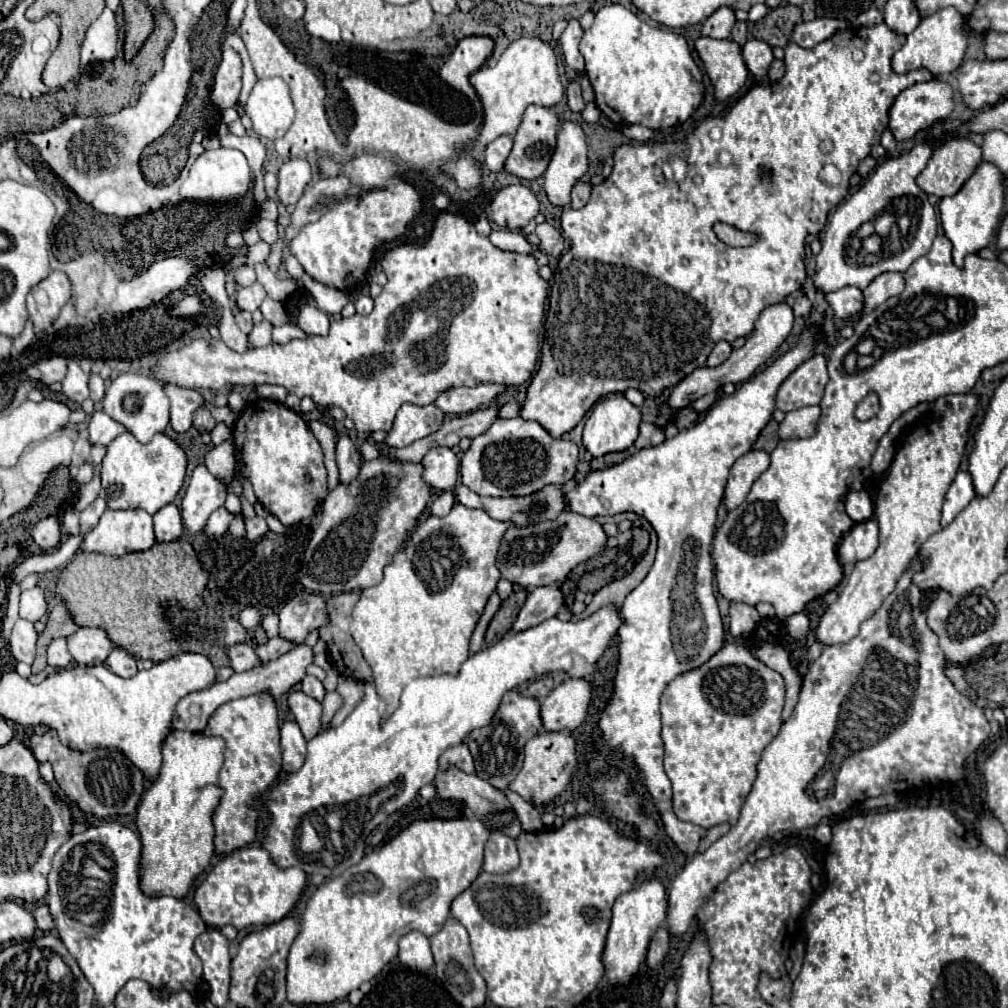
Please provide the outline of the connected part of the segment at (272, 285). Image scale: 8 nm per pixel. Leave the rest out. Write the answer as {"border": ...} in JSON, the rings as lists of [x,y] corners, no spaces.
{"border":[[[256,265],[256,275],[258,275],[258,281],[264,285],[266,293],[276,301],[288,297],[298,287],[294,279],[280,279],[266,265]]]}

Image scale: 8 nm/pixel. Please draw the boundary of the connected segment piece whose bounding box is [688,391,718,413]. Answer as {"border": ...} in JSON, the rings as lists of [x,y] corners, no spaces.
{"border":[[[714,391],[714,393],[708,393],[708,395],[700,397],[698,401],[690,403],[688,407],[690,407],[690,409],[694,409],[694,411],[698,411],[698,413],[702,413],[702,411],[708,411],[708,409],[712,407],[712,403],[716,401],[716,397],[718,397],[718,393],[716,393],[716,391]]]}

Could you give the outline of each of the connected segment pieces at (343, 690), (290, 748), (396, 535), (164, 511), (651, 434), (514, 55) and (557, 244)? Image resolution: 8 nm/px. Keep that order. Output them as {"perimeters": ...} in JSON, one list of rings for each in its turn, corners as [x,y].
{"perimeters":[[[[340,677],[338,679],[338,687],[336,687],[336,693],[344,699],[344,705],[336,711],[336,715],[332,717],[330,725],[340,725],[348,713],[354,709],[354,705],[358,705],[358,701],[362,699],[362,693],[364,693],[364,687],[360,681],[354,681],[350,677]]],[[[284,721],[280,727],[282,733],[282,755],[284,755],[284,771],[294,773],[302,767],[302,761],[306,759],[306,739],[298,727],[298,723]]],[[[380,455],[374,461],[362,461],[360,475],[348,485],[338,483],[324,499],[322,521],[314,529],[302,559],[302,585],[308,591],[322,595],[338,595],[376,585],[382,581],[384,567],[392,561],[394,553],[398,553],[414,535],[428,501],[430,485],[422,481],[420,463],[392,461],[388,455]]],[[[174,503],[162,507],[154,515],[154,533],[156,533],[158,543],[176,541],[184,533],[182,517],[180,517],[180,511],[178,511],[178,507]]],[[[640,423],[640,433],[636,439],[636,449],[644,449],[644,447],[652,447],[652,445],[660,445],[664,441],[664,429],[654,425],[654,423]]],[[[520,37],[518,41],[514,41],[500,55],[494,67],[480,67],[476,73],[472,73],[470,83],[474,85],[484,105],[484,125],[476,143],[478,149],[486,147],[492,139],[500,135],[514,135],[528,105],[552,107],[564,97],[554,49],[538,37]]],[[[542,223],[536,227],[536,235],[540,237],[540,249],[546,251],[552,257],[560,257],[564,249],[564,237],[558,229],[554,229],[550,223]]]]}

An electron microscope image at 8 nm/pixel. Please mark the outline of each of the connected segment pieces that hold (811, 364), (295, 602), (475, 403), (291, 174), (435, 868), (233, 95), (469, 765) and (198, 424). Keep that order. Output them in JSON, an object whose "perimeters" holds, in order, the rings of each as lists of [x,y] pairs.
{"perimeters":[[[[816,353],[814,357],[804,361],[794,373],[790,373],[788,379],[780,385],[776,395],[776,407],[788,413],[800,407],[818,405],[826,383],[826,357],[822,353]]],[[[300,593],[292,597],[280,611],[280,637],[302,645],[306,635],[328,623],[326,601],[314,593]]],[[[478,385],[478,387],[458,387],[458,389],[450,389],[444,391],[434,405],[450,415],[458,415],[458,413],[472,413],[480,407],[488,407],[488,403],[502,393],[506,387],[504,385]]],[[[290,159],[278,173],[278,197],[284,205],[294,205],[302,197],[306,185],[312,179],[312,167],[306,159]]],[[[428,819],[414,821],[390,843],[376,847],[364,855],[358,865],[352,865],[342,877],[326,879],[306,901],[300,915],[300,931],[288,953],[286,995],[290,1003],[332,1003],[346,999],[350,991],[364,981],[374,979],[386,963],[398,955],[398,939],[410,931],[434,935],[442,921],[450,917],[450,903],[456,895],[470,887],[482,869],[484,845],[490,829],[480,821],[470,819]]],[[[224,47],[222,51],[222,61],[216,69],[214,75],[214,89],[212,89],[212,103],[218,105],[220,109],[228,109],[228,107],[236,107],[238,97],[240,97],[240,89],[242,89],[242,61],[240,55],[230,49]]],[[[464,743],[446,749],[446,753],[442,753],[440,761],[438,761],[438,769],[446,771],[448,767],[458,767],[464,773],[474,773],[474,763],[472,763],[472,755],[468,751],[468,747]]],[[[202,407],[202,409],[198,409],[196,413],[194,413],[194,427],[200,431],[200,433],[204,433],[204,431],[212,431],[214,429],[214,425],[216,425],[216,421],[214,421],[214,417],[210,415],[210,411],[206,409],[206,407]]]]}

